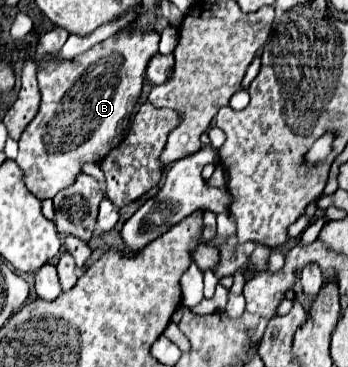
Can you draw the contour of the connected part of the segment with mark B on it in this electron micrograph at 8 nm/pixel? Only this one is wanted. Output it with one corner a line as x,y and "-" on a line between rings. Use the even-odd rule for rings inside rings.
52,29
44,35
40,35
36,43
36,55
34,63
38,65
38,87
42,93
40,109
36,117
28,123
20,137
20,151
16,157
16,165
22,169
24,185
26,189
36,195
38,199
52,199
60,189
70,185
74,177
80,173
80,165
84,163
98,163
104,159
112,149
116,149
122,143
122,133
130,123
132,109
140,97
142,91
142,79
146,65
154,53
158,53
158,33
156,31
144,31
144,29
122,29
114,37
94,45
86,53
76,55
74,59
60,61
56,53
60,53
64,41
68,39
66,29

